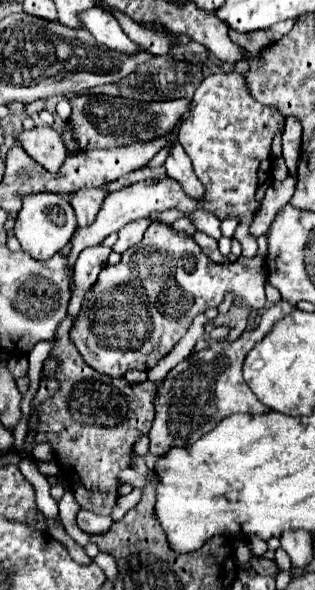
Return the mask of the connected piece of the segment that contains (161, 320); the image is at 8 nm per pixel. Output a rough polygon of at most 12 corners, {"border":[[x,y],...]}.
{"border":[[152,222],[84,296],[70,340],[112,378],[150,370],[266,264],[212,262]]}

